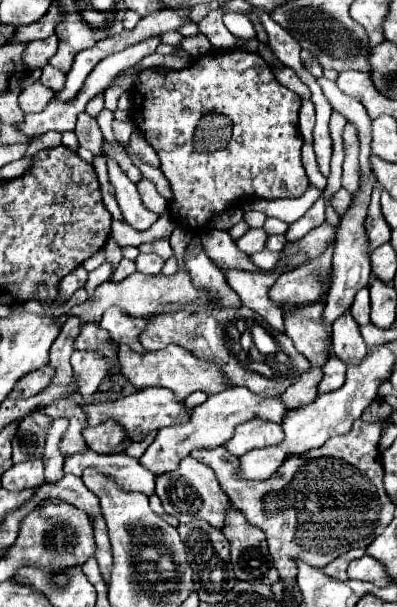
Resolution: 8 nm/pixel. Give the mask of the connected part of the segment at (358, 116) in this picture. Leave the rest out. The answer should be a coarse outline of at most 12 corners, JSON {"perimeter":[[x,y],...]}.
{"perimeter":[[317,79],[333,111],[357,127],[359,177],[369,177],[371,119],[361,101],[339,91],[335,81]]}

